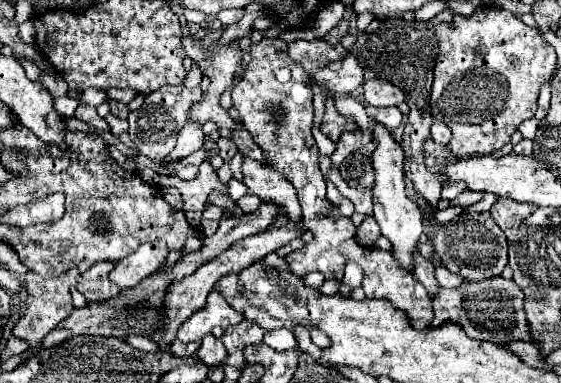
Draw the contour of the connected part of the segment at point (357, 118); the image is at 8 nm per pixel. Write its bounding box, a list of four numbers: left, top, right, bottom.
[327,93,423,269]

